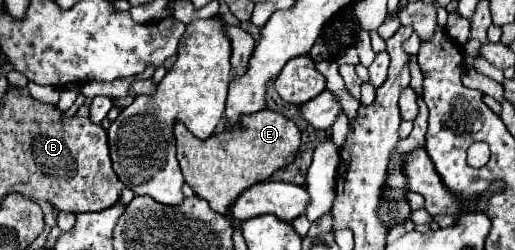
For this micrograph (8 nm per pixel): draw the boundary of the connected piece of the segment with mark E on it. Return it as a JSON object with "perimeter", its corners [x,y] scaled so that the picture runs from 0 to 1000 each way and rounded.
{"perimeter":[[[511,436],[472,476],[468,508],[452,500],[441,524],[410,540],[402,564],[386,564],[355,492],[340,492],[344,636],[359,724],[371,740],[383,788],[398,796],[417,852],[445,868],[452,804],[487,740],[522,716],[538,676],[569,652],[584,580],[581,508],[538,444]]]}

